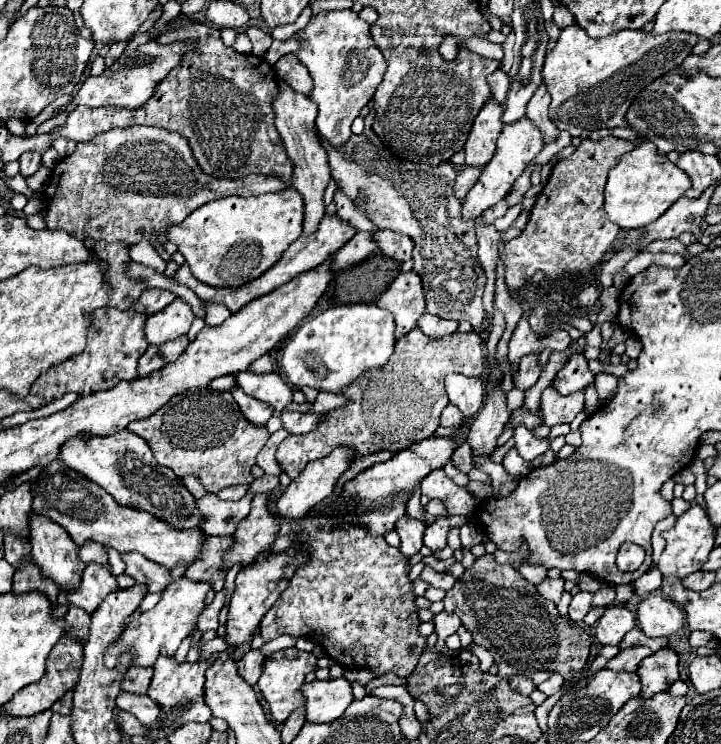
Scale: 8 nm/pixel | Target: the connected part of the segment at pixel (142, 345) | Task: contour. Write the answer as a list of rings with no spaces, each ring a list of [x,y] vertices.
[[[99,308],[89,312],[91,320],[87,332],[87,346],[81,354],[71,356],[59,364],[53,364],[47,372],[43,372],[31,386],[29,394],[41,394],[47,402],[61,398],[67,392],[77,392],[81,396],[93,394],[99,390],[109,390],[121,380],[137,378],[137,360],[147,350],[147,338],[143,334],[147,316],[135,310],[119,310],[119,308]]]

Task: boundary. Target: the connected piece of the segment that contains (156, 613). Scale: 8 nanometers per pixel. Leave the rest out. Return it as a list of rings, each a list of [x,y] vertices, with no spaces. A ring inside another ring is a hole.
[[[185,574],[175,578],[161,594],[161,600],[155,608],[141,612],[139,622],[131,622],[129,628],[121,634],[119,642],[105,652],[105,666],[113,668],[125,650],[133,650],[133,664],[139,666],[153,666],[159,658],[161,650],[167,650],[169,656],[173,656],[179,648],[179,644],[191,634],[191,630],[197,628],[197,618],[205,610],[205,596],[211,590],[211,584],[207,582],[191,582]]]

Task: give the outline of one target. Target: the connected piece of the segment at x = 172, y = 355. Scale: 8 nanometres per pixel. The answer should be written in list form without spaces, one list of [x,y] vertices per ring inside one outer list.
[[[179,336],[177,340],[171,340],[171,342],[165,342],[159,350],[163,350],[163,356],[167,358],[167,362],[171,362],[171,360],[175,360],[185,348],[187,348],[187,344],[189,344],[189,340],[187,340],[187,336]]]

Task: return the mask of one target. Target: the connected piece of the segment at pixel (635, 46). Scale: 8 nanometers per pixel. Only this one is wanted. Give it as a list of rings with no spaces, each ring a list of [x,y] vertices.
[[[577,24],[563,28],[543,66],[543,82],[551,94],[549,116],[553,124],[559,130],[567,130],[571,136],[603,126],[627,128],[625,116],[635,94],[677,68],[691,54],[697,40],[695,34],[667,32],[659,36],[645,30],[619,30],[607,38],[591,38]]]

